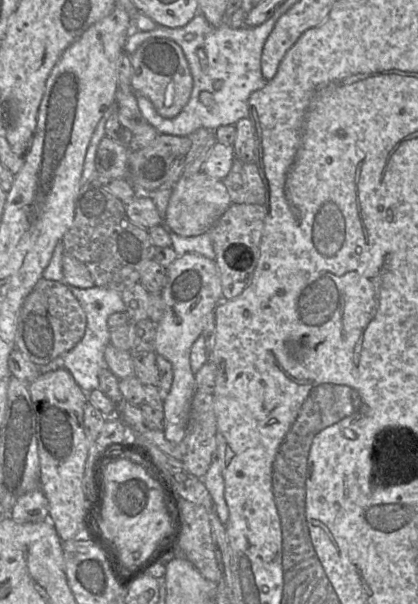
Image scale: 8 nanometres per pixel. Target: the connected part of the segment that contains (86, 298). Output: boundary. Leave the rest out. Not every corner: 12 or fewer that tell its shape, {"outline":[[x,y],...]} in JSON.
{"outline":[[69,286],[87,317],[74,348],[40,366],[66,369],[85,392],[99,390],[107,367],[111,314],[125,311],[121,293]]}

